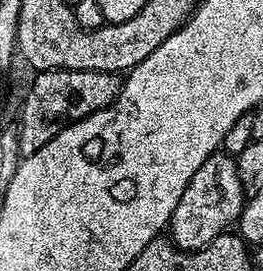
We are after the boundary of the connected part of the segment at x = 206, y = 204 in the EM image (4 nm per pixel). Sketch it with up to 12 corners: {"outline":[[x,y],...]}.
{"outline":[[212,154],[170,218],[182,251],[229,232],[247,202],[237,158]]}

